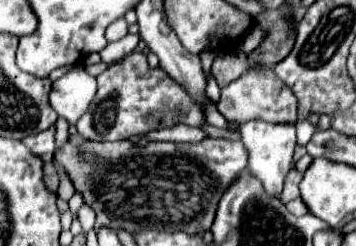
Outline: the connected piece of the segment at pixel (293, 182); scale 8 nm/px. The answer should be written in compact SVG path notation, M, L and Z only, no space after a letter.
M291 170L291 172L289 172L289 178L285 178L285 190L283 190L283 194L281 194L281 202L283 202L283 204L299 198L299 182L301 182L301 178L303 178L303 176L301 176L297 170Z

